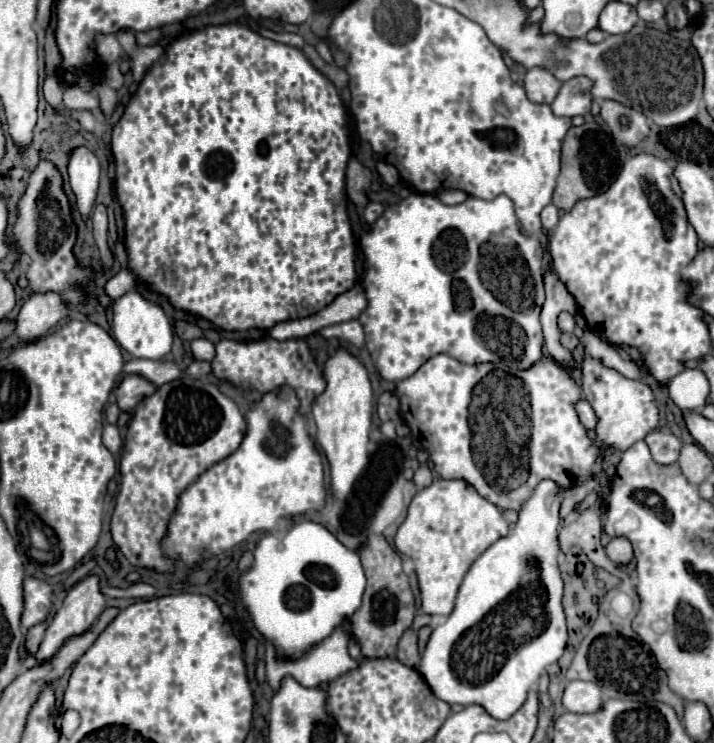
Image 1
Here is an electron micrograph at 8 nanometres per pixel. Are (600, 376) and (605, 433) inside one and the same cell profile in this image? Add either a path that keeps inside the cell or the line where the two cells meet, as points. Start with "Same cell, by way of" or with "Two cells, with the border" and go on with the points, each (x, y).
Same cell, by way of (611, 383), (607, 421)

